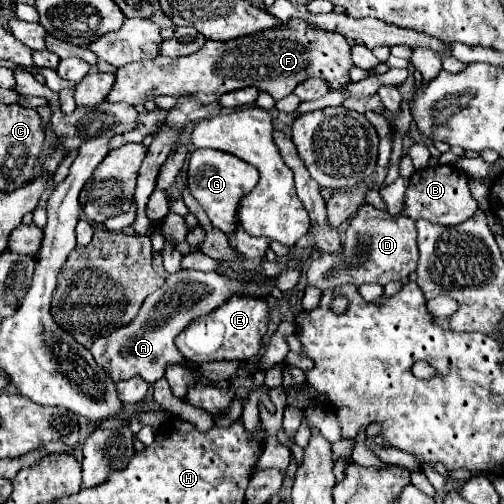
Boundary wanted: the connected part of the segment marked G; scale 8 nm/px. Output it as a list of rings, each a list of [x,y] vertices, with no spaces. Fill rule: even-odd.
[[[193,150],[189,156],[189,190],[197,198],[197,202],[203,206],[207,212],[211,224],[219,228],[225,234],[231,234],[237,224],[235,224],[235,210],[239,206],[239,200],[249,194],[255,184],[259,182],[259,172],[255,166],[247,164],[245,160],[221,152],[221,150]]]

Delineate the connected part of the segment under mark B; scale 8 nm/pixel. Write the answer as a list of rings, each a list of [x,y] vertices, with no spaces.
[[[443,164],[427,166],[411,176],[411,182],[405,192],[405,206],[403,206],[405,216],[413,220],[425,218],[441,226],[455,226],[465,222],[469,216],[473,216],[475,210],[477,202],[473,200],[469,190],[469,176],[457,166],[443,166]]]

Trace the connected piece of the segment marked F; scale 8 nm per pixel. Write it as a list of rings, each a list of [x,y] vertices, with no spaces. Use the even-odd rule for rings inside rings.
[[[285,20],[277,28],[267,28],[249,36],[239,36],[229,42],[205,40],[205,44],[189,56],[169,60],[157,56],[153,60],[141,60],[127,64],[117,70],[117,80],[113,84],[109,102],[145,104],[147,100],[167,94],[167,96],[193,96],[201,102],[217,102],[223,94],[255,86],[261,92],[271,94],[275,100],[289,96],[297,84],[309,78],[321,78],[331,90],[343,90],[351,84],[349,70],[353,68],[349,42],[337,32],[325,32],[311,26],[305,20]]]

